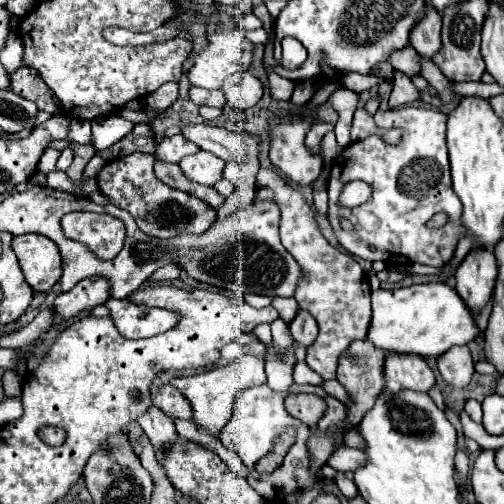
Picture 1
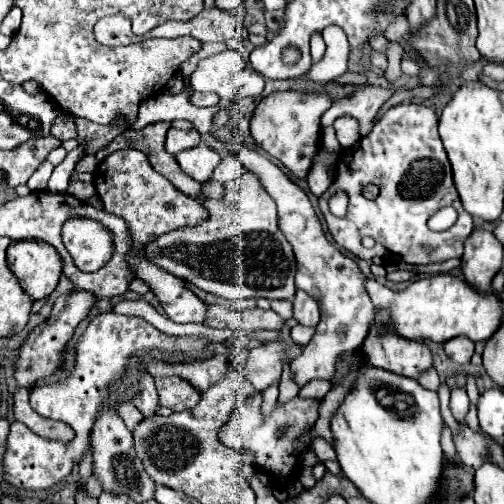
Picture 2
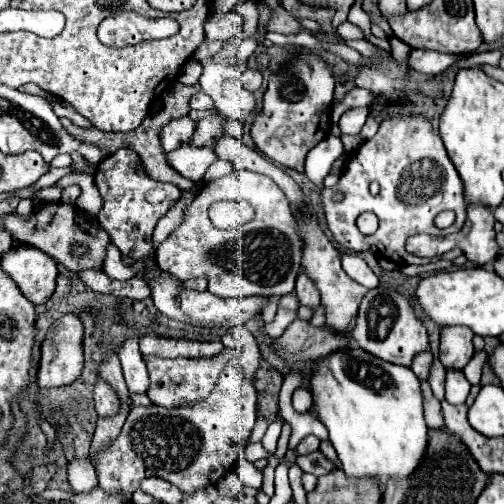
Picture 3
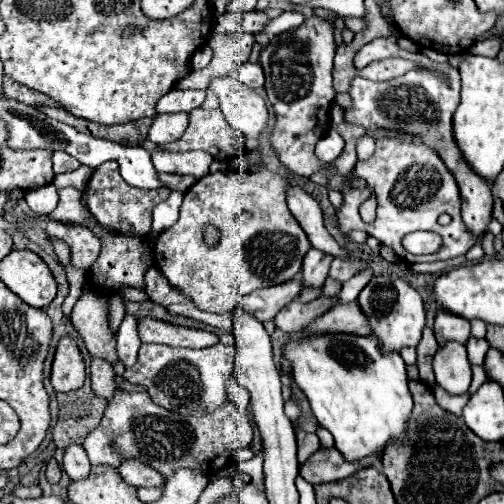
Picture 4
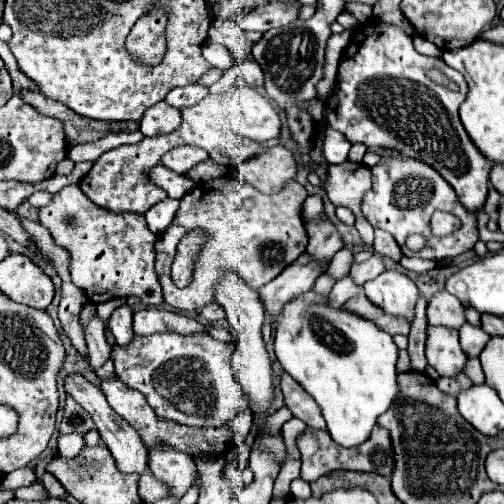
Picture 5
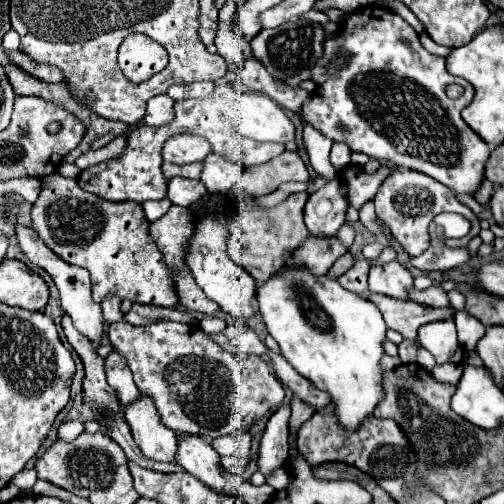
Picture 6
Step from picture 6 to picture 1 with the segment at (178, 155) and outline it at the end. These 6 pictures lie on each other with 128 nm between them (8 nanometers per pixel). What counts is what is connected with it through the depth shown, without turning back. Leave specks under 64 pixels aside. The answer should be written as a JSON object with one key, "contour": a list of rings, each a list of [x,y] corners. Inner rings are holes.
{"contour":[[[196,152],[192,156],[186,156],[180,162],[180,168],[184,172],[186,178],[190,178],[192,182],[204,184],[204,186],[214,186],[218,180],[222,180],[222,172],[224,172],[226,162],[210,152]]]}

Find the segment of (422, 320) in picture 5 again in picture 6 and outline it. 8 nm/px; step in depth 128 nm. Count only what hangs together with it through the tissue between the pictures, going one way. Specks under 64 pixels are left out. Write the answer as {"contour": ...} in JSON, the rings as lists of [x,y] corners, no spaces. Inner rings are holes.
{"contour":[[[402,340],[402,344],[398,346],[398,354],[400,354],[402,364],[416,364],[418,342],[416,340]]]}

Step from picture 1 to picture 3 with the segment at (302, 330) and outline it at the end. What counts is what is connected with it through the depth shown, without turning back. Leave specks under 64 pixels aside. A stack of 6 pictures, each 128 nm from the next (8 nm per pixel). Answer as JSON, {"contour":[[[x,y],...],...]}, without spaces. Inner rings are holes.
{"contour":[[[302,272],[298,276],[298,280],[296,280],[296,296],[298,296],[300,306],[312,308],[312,312],[318,310],[318,306],[320,306],[320,294],[316,292],[316,286]]]}

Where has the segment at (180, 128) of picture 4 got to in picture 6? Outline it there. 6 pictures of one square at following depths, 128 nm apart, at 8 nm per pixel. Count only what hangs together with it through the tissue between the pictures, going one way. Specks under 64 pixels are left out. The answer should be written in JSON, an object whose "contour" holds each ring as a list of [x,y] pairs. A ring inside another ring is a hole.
{"contour":[[[160,94],[160,96],[154,96],[152,100],[148,100],[148,110],[142,120],[144,126],[158,128],[158,126],[170,124],[172,120],[174,120],[174,100],[170,96]]]}

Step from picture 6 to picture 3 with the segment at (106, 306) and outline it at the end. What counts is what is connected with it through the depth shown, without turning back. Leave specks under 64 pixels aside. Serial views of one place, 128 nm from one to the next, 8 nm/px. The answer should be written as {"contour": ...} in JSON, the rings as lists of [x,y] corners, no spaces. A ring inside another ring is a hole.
{"contour":[[[126,340],[122,344],[118,356],[122,362],[128,392],[130,394],[146,394],[150,388],[150,378],[148,378],[146,364],[138,350],[138,340]]]}

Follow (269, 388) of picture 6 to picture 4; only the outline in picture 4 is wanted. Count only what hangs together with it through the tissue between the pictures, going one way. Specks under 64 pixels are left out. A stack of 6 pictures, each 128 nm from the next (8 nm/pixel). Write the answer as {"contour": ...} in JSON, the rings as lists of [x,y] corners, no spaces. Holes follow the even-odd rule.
{"contour":[[[142,344],[138,352],[138,362],[134,368],[124,372],[124,378],[132,384],[140,384],[146,388],[150,398],[168,408],[176,410],[180,414],[192,414],[192,412],[212,412],[212,408],[218,408],[228,398],[226,390],[226,378],[232,372],[232,366],[236,362],[236,346],[224,346],[216,344],[212,348],[202,350],[188,350],[188,348],[168,348],[162,344]]]}

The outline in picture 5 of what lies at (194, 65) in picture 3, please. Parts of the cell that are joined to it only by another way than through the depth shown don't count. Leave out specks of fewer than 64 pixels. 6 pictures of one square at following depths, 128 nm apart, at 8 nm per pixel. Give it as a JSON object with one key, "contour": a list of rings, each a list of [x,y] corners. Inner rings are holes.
{"contour":[[[206,42],[202,46],[202,54],[204,58],[212,64],[212,66],[220,66],[220,68],[230,68],[232,66],[232,58],[228,54],[228,50],[220,44],[212,44],[212,42]]]}

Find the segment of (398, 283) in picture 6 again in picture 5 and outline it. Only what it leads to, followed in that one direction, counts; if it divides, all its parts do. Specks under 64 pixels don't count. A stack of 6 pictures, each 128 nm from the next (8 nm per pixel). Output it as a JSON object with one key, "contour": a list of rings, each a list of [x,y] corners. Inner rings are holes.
{"contour":[[[386,270],[364,284],[364,294],[374,306],[384,310],[386,314],[404,318],[406,322],[414,320],[418,288],[406,274]]]}

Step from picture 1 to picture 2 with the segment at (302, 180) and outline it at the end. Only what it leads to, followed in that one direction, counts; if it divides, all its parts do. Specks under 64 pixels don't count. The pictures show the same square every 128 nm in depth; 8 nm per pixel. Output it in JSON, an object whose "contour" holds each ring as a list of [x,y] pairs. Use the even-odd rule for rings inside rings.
{"contour":[[[274,92],[260,100],[250,120],[252,138],[260,148],[264,148],[272,158],[282,162],[294,176],[306,178],[314,156],[320,146],[320,116],[332,106],[326,92],[322,94],[302,94],[302,92]]]}

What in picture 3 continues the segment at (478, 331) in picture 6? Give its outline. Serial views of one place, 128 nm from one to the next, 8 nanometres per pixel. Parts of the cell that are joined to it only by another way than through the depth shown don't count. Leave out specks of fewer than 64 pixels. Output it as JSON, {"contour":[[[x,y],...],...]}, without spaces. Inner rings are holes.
{"contour":[[[478,352],[478,354],[474,354],[474,358],[464,366],[464,376],[468,378],[468,382],[472,384],[472,386],[476,386],[478,382],[480,382],[480,372],[482,372],[482,364],[486,362],[486,352]]]}

